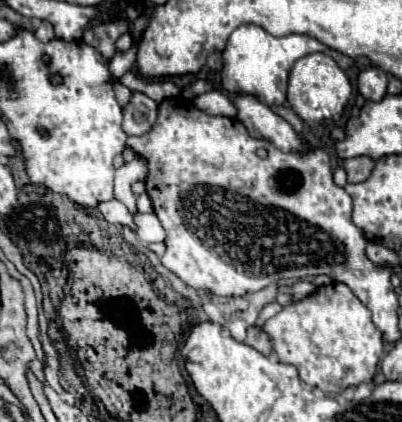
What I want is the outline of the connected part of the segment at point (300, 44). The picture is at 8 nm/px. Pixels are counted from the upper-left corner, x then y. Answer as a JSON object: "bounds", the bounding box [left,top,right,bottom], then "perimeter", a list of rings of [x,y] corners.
{"bounds":[220,25,354,105],"perimeter":[[[242,25],[230,35],[230,39],[224,47],[224,67],[222,67],[222,73],[220,73],[222,75],[222,87],[230,93],[254,95],[258,101],[262,101],[266,105],[284,105],[286,103],[288,73],[300,57],[310,55],[310,53],[326,53],[342,69],[348,69],[354,63],[344,53],[328,49],[326,45],[322,45],[320,41],[316,41],[308,35],[274,37],[258,25]]]}

